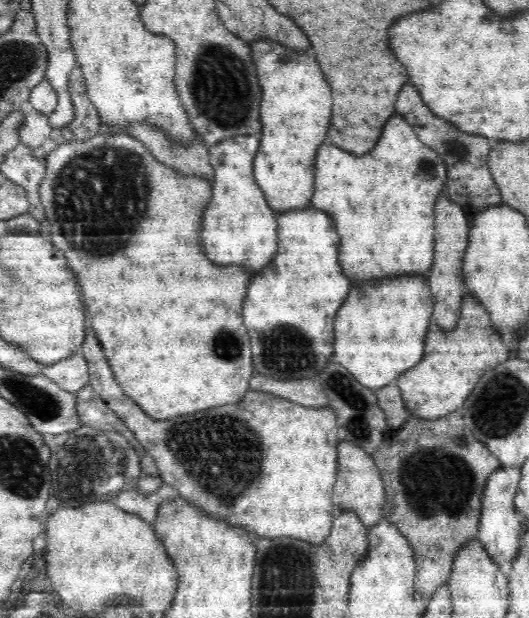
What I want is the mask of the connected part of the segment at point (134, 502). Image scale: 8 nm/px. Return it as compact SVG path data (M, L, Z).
M163 483L156 492L144 494L141 490L134 488L132 491L122 492L114 501L120 509L129 513L136 513L143 517L148 524L154 525L156 514L160 506L168 500L176 500L181 496L175 491L173 486Z

